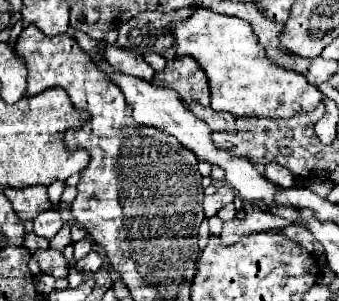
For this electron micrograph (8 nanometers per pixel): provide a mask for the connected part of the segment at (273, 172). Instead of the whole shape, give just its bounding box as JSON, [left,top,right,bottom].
[264,164,294,188]

